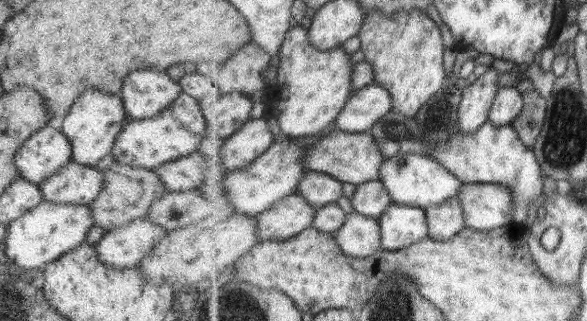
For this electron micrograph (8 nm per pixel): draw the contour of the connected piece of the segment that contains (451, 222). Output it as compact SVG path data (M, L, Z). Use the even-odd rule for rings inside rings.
M459 197L447 201L445 204L427 208L431 219L431 238L449 240L467 228L467 215Z

